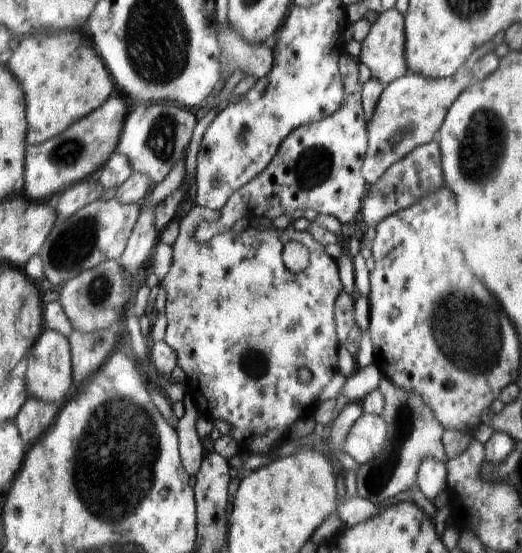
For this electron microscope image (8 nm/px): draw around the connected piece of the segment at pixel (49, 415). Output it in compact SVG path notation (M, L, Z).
M34 398L26 399L16 419L20 428L20 438L29 445L35 443L52 426L52 420L60 408L51 402L42 402Z

